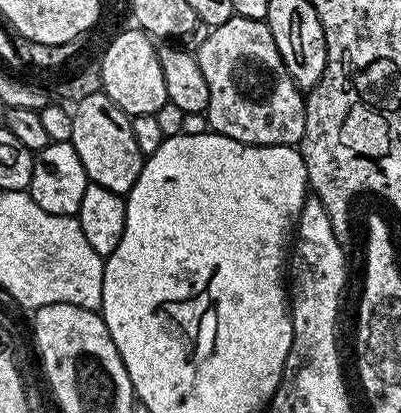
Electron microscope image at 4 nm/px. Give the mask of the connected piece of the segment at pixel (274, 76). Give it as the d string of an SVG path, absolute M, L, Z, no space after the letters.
M235 16L207 34L196 57L210 89L205 113L209 129L249 146L297 147L304 136L306 99L292 80L269 26Z

